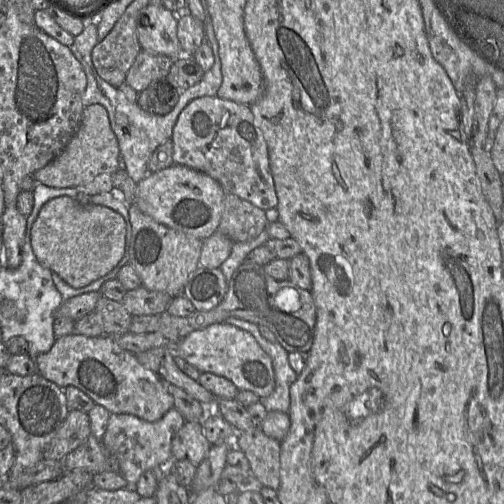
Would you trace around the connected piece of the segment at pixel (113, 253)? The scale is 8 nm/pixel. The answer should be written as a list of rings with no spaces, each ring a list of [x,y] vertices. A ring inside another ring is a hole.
[[[69,196],[47,201],[30,231],[32,250],[38,262],[74,288],[90,284],[119,263],[124,255],[125,235],[126,223],[120,213]]]

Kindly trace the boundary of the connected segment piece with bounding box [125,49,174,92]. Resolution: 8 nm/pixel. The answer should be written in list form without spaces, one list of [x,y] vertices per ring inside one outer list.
[[[141,49],[126,76],[126,83],[141,92],[152,83],[167,77],[174,59]]]

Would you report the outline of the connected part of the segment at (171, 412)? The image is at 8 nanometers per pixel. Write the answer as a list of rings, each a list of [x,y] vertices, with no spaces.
[[[175,407],[169,409],[162,418],[154,422],[143,420],[128,413],[110,414],[101,443],[117,461],[119,472],[128,482],[126,488],[136,490],[136,484],[144,471],[157,466],[167,466],[174,460],[171,442],[185,422],[186,420]]]

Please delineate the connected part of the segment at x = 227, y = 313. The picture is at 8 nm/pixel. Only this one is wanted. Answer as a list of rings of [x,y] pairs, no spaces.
[[[245,260],[234,271],[229,280],[228,291],[221,303],[211,310],[200,311],[195,310],[188,316],[173,316],[167,311],[160,314],[160,327],[158,331],[170,341],[172,345],[176,345],[181,339],[190,332],[205,328],[214,323],[224,322],[229,317],[236,317],[254,323],[263,325],[270,329],[280,345],[288,352],[308,352],[312,346],[316,325],[316,307],[311,291],[302,289],[290,280],[278,281],[268,275],[264,267]]]

